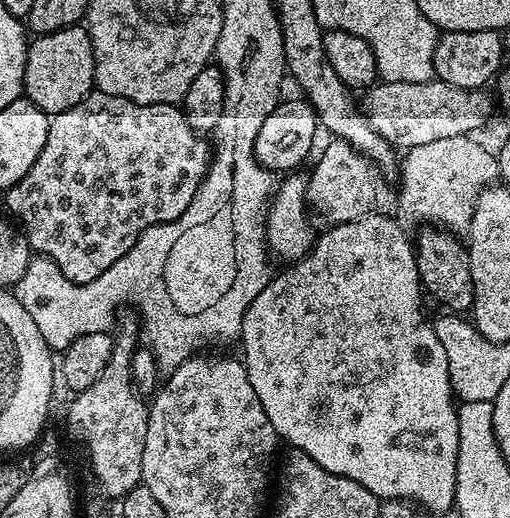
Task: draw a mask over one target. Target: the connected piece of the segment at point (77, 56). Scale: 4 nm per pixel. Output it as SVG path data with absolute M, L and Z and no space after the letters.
M77 26L58 30L54 34L35 37L29 43L26 70L24 71L23 95L30 102L34 102L34 106L38 106L43 112L55 114L70 110L70 106L82 102L82 98L86 98L89 92L93 91L95 79L92 39L88 37L87 27Z

